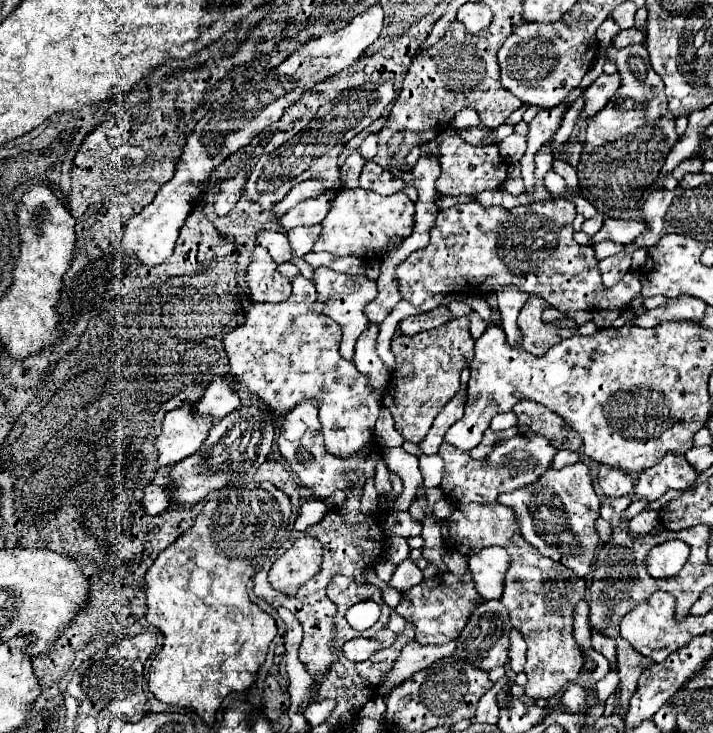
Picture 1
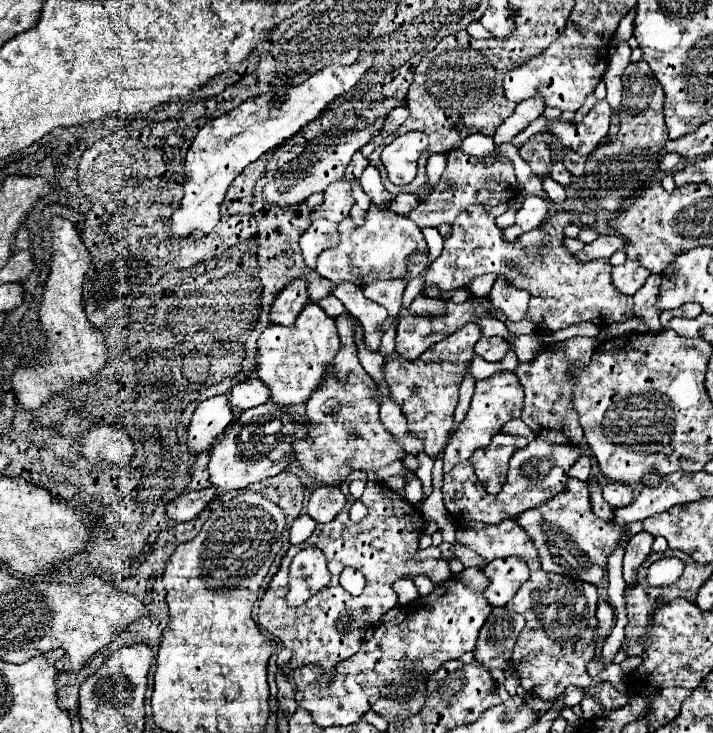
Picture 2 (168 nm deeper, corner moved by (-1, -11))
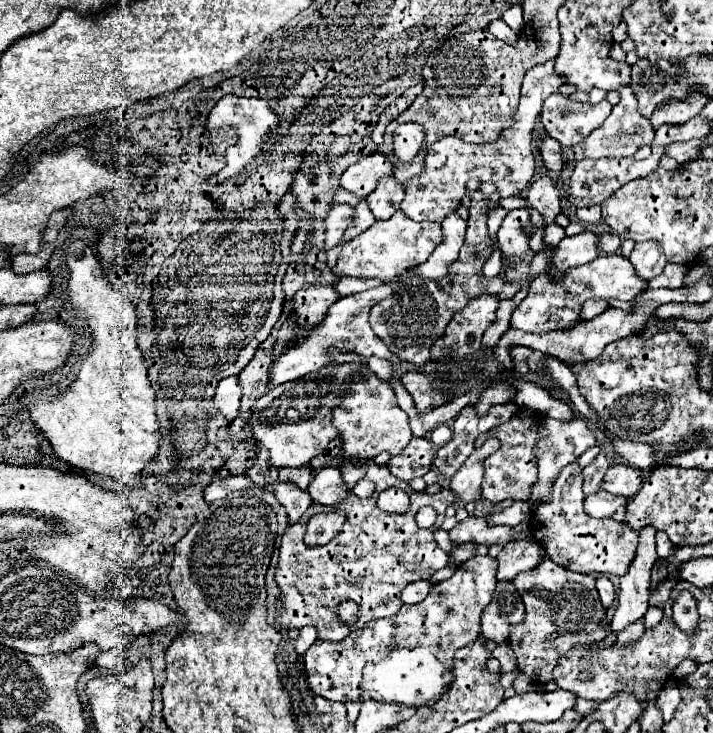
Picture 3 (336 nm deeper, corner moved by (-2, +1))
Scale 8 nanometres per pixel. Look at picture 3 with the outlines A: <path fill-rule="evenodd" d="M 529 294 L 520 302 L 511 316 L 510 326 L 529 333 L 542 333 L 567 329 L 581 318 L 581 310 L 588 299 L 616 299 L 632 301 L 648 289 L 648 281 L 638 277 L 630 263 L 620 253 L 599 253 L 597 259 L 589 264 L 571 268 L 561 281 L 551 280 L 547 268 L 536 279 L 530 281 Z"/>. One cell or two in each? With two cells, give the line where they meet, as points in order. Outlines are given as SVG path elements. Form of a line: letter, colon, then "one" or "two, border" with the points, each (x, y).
A: one

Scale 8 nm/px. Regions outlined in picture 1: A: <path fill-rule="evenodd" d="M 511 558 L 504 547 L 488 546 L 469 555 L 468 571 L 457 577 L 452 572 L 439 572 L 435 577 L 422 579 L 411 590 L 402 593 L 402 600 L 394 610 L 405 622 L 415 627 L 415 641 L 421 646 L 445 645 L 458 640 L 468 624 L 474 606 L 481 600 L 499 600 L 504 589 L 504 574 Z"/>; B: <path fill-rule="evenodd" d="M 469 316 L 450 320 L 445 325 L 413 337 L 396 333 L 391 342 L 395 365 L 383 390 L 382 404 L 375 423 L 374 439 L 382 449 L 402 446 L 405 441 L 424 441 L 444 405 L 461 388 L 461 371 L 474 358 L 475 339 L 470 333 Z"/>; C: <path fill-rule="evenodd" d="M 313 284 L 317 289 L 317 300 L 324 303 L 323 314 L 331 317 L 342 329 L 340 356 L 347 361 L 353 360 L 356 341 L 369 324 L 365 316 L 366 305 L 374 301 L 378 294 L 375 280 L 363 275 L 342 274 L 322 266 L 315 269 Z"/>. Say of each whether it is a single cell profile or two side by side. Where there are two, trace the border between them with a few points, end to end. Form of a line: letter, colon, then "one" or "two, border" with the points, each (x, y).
A: two, border (468, 570), (476, 592), (483, 599)
B: two, border (382, 406), (388, 410), (395, 429), (405, 440)
C: one

